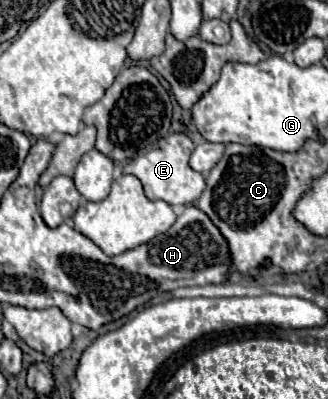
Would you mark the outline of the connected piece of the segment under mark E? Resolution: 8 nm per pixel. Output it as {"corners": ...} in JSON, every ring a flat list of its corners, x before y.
{"corners":[[174,133,174,135,162,137,152,151,126,163,122,167,122,173,130,173,130,175,138,177,144,187,144,195,150,201,158,201,158,199,166,201,178,218,184,213,180,210,181,206,194,203,200,197,200,193,204,191,204,175,192,171,188,165,188,157,190,157,192,149,194,149,194,143,184,133]]}

